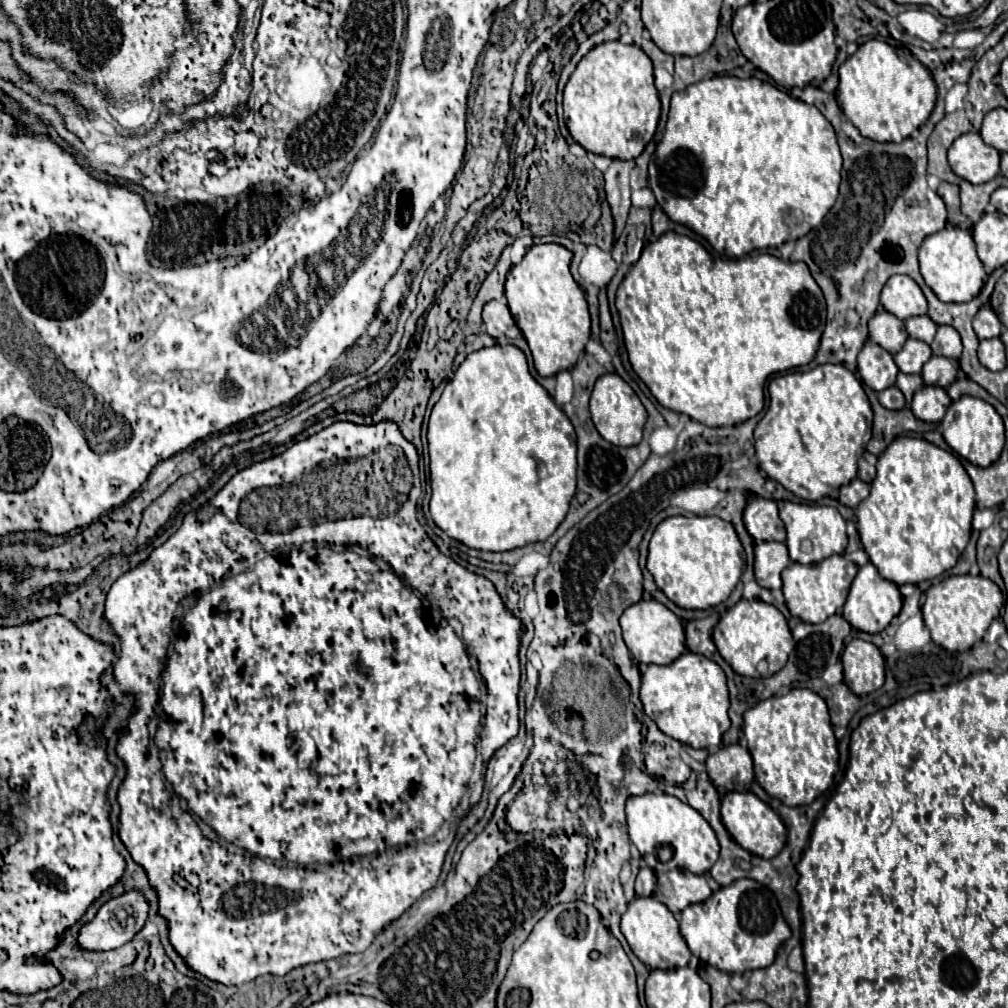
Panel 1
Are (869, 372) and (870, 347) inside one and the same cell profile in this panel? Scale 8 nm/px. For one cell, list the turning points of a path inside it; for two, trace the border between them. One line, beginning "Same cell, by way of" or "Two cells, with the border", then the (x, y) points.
Same cell, by way of (864, 367)

